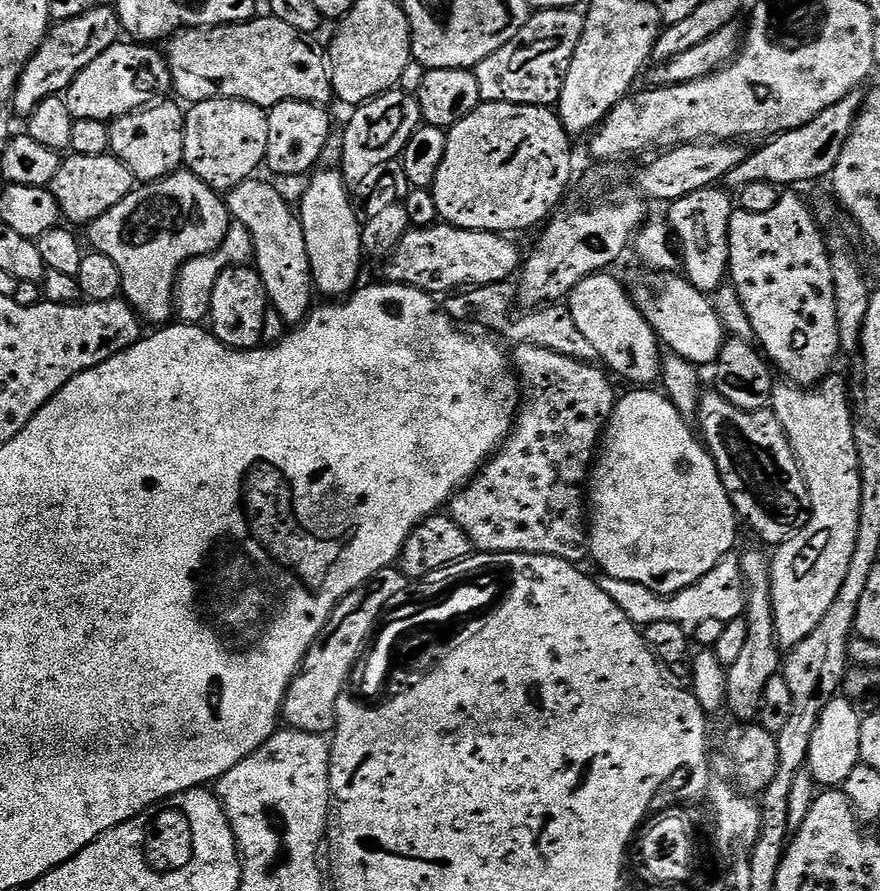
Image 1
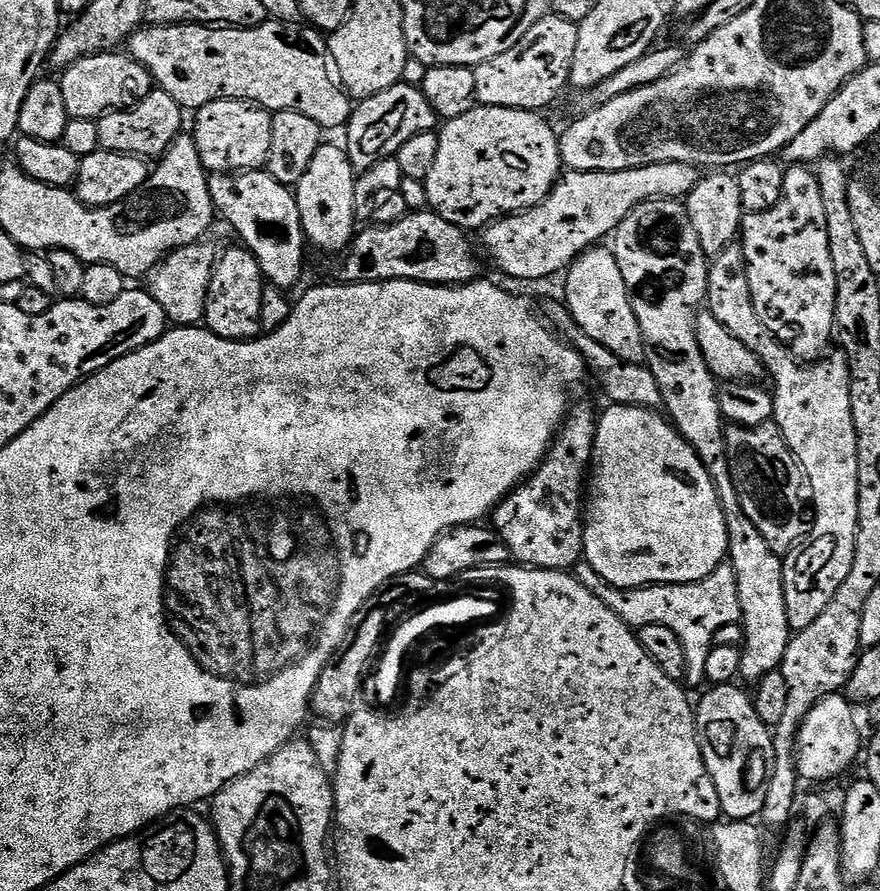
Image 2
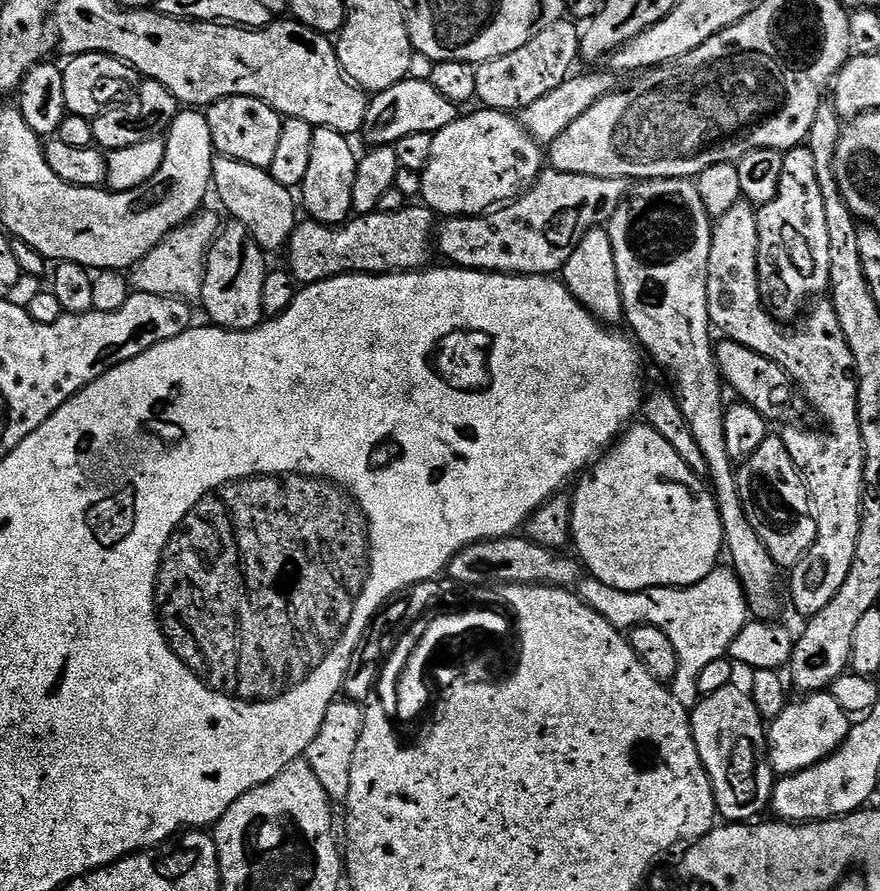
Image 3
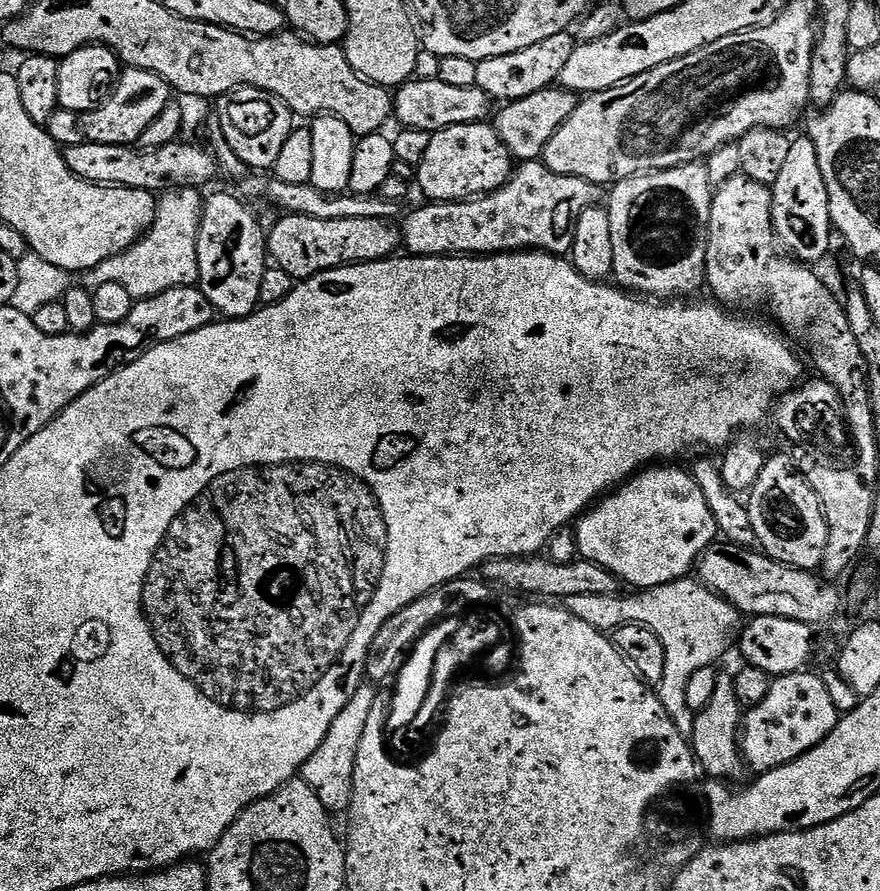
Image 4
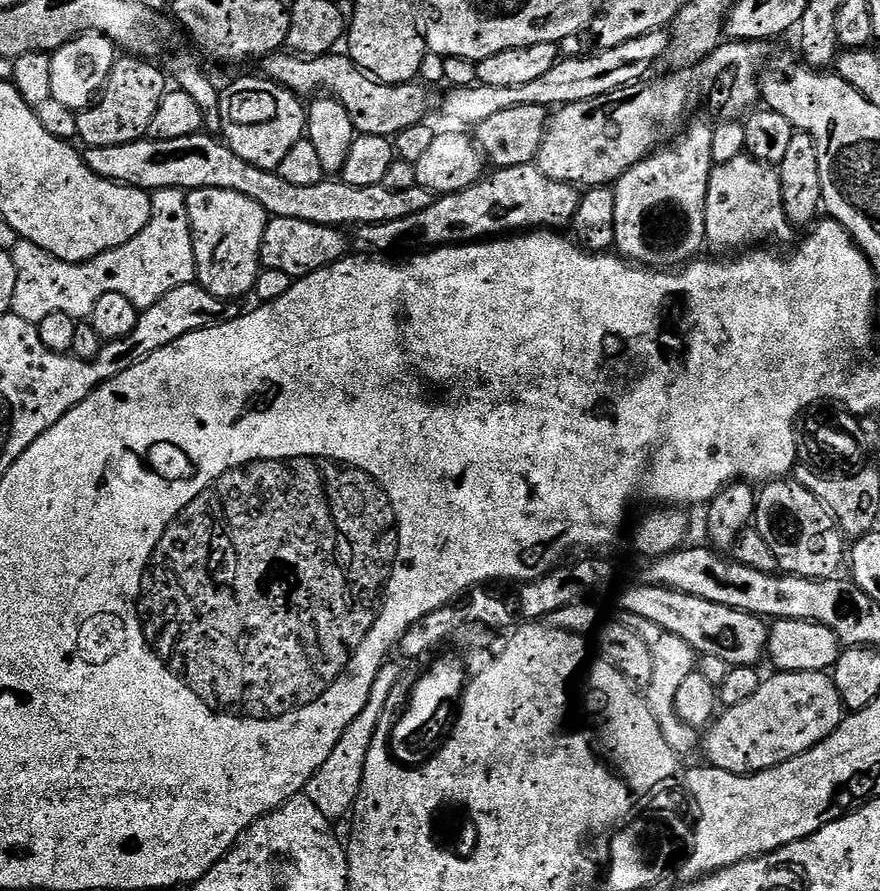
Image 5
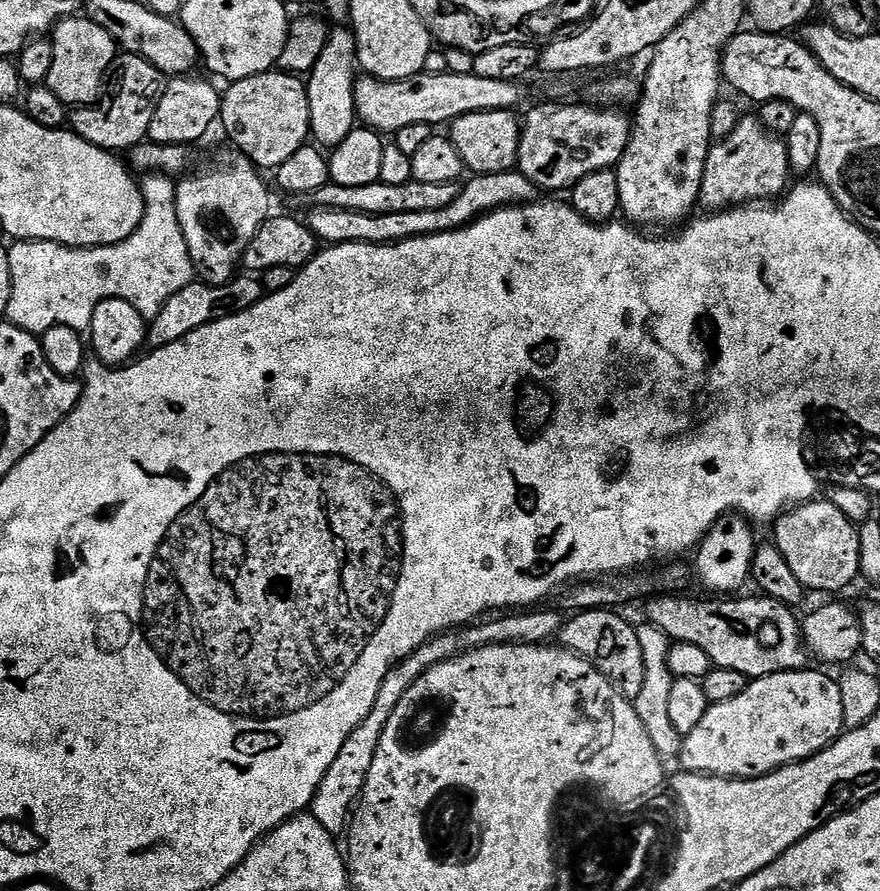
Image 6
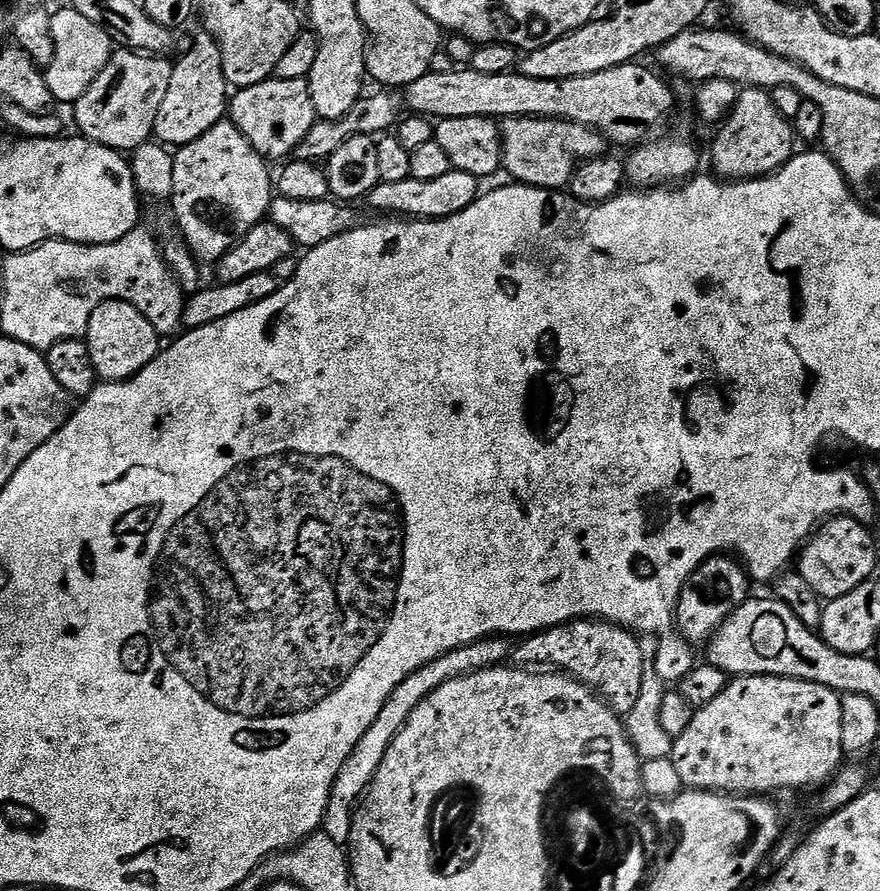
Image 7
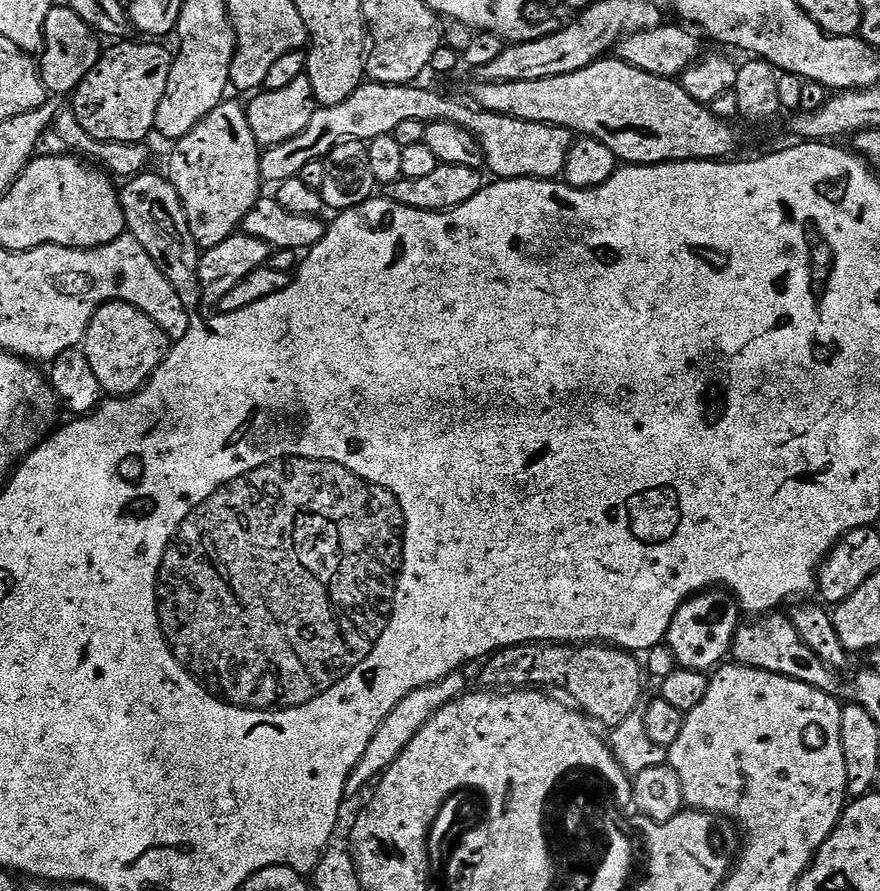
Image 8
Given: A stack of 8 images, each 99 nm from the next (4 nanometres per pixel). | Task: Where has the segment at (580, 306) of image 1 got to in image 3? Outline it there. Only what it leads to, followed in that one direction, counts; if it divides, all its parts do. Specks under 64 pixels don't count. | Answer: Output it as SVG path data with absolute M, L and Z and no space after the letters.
M607 227L592 228L574 246L574 254L564 263L562 279L565 286L574 294L576 301L591 315L595 316L605 326L616 326L624 320L624 303L622 302L622 290L618 286L618 266L614 266L614 242L610 242L610 234Z

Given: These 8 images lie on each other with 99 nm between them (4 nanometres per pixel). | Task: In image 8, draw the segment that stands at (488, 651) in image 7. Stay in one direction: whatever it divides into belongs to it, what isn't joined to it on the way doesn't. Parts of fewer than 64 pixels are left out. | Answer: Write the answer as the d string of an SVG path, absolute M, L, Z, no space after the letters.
M455 675L444 676L436 684L422 686L418 690L406 694L406 698L402 698L402 702L398 702L398 706L394 706L394 710L390 710L390 714L386 714L382 726L378 726L374 738L370 738L370 746L366 746L366 754L362 754L358 766L354 766L354 770L346 782L345 801L352 802L352 799L368 783L371 785L373 781L383 776L384 771L398 758L398 754L402 754L402 750L406 750L406 746L410 746L410 742L414 742L414 734L418 734L418 730L422 730L422 726L426 726L426 722L443 704L448 703L457 695L456 679Z

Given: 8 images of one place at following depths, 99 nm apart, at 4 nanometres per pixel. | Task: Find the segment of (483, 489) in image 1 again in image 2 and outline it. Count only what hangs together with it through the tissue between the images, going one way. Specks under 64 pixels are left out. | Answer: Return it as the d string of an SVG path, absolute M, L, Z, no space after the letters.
M573 407L569 411L561 429L552 441L552 447L544 456L539 468L519 484L510 495L504 498L491 513L490 520L494 531L506 542L512 551L512 560L524 566L549 568L550 570L575 569L584 560L584 522L582 519L582 501L586 496L586 477L592 463L592 447L596 437L597 413L588 408Z

